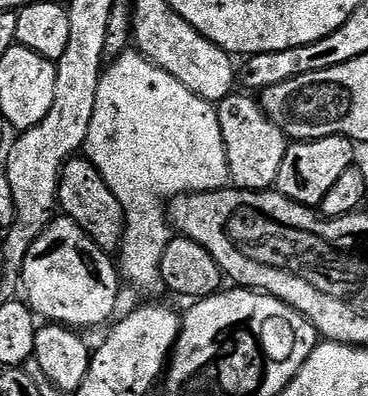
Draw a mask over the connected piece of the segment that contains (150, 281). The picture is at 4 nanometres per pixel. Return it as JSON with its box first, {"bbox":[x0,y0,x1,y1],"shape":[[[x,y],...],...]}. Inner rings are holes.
{"bbox":[83,50,230,292],"shape":[[[127,50],[101,73],[99,94],[95,94],[95,115],[91,118],[91,130],[87,130],[83,152],[125,211],[125,236],[119,249],[120,275],[141,292],[160,289],[161,259],[171,239],[171,224],[166,209],[165,212],[161,209],[161,200],[195,192],[215,192],[230,183],[216,107],[187,90],[183,82],[155,66],[140,52]]]}

